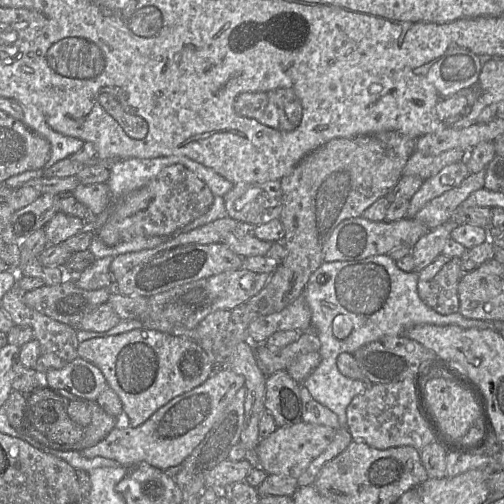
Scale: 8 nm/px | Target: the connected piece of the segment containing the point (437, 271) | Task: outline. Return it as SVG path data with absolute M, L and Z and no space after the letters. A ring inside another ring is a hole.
M440 254L418 272L418 295L439 314L456 313L459 311L457 289L463 274L459 258Z

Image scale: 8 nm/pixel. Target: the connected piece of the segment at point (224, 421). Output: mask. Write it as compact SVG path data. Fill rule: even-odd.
M245 386L237 391L232 401L223 410L205 438L181 463L181 468L175 475L174 480L186 496L200 497L203 491L207 489L204 482L205 474L220 462L228 460L227 458L231 448L238 444L244 425L244 402L246 394L247 389Z

